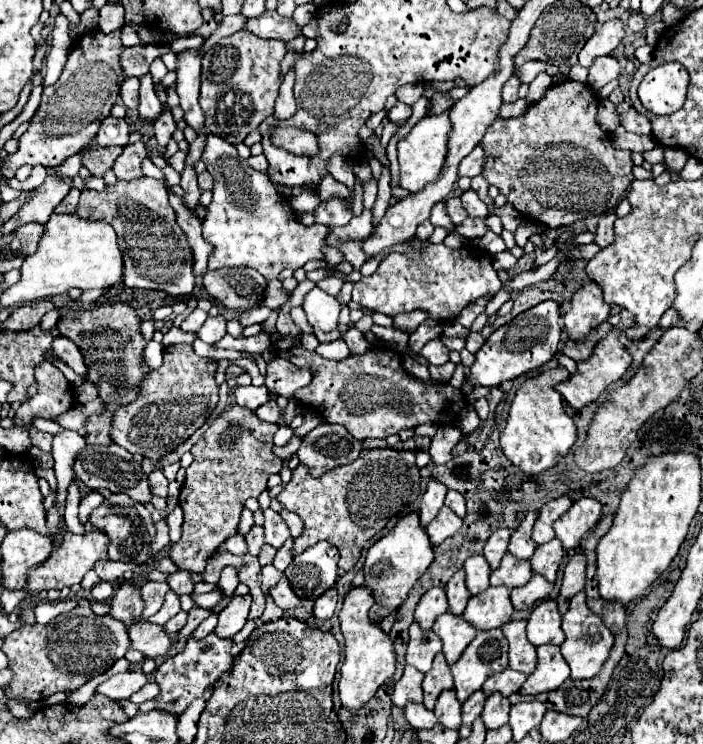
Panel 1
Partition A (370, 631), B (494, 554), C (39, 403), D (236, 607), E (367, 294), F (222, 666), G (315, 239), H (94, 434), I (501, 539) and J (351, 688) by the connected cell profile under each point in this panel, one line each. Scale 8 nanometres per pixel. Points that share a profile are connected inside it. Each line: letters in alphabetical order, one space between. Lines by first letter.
A J
B I
C
D
E
F
G
H

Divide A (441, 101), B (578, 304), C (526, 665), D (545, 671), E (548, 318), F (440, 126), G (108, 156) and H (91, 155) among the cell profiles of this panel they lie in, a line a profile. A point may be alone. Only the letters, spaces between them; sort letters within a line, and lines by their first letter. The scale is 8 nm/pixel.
A
B
C
D
E
F
G H

